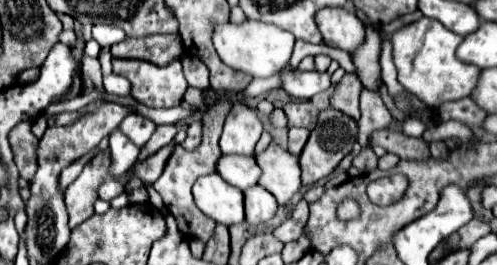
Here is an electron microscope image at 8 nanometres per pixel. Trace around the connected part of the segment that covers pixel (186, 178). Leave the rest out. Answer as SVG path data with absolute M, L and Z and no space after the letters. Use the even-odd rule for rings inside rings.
M227 98L223 100L215 100L211 102L205 110L203 110L203 118L201 118L201 124L203 124L203 138L201 138L201 146L197 146L197 150L185 150L183 146L175 146L173 148L173 154L169 156L169 160L165 162L165 170L163 174L159 176L159 180L153 184L153 188L161 194L165 206L169 208L169 212L175 216L175 220L179 222L179 230L185 234L185 236L197 236L201 240L209 240L213 236L213 228L215 228L215 222L205 216L193 202L193 194L191 194L191 186L195 184L195 180L201 176L201 174L211 174L215 172L215 164L221 156L221 150L219 150L219 136L221 136L221 128L223 128L223 122L225 122L225 114L231 110L231 102Z

